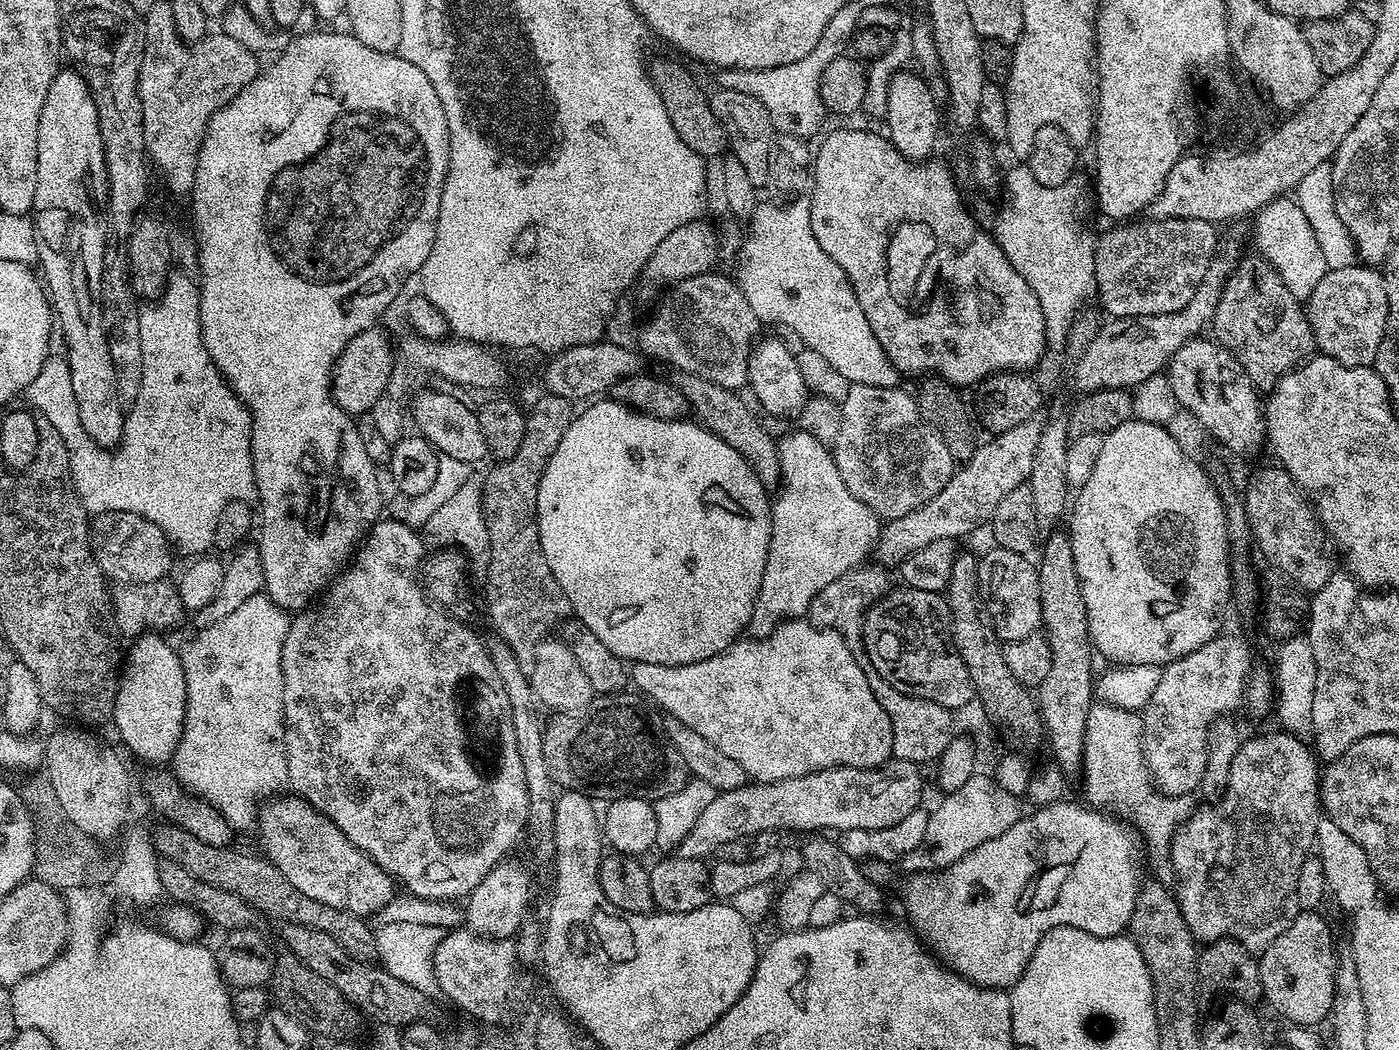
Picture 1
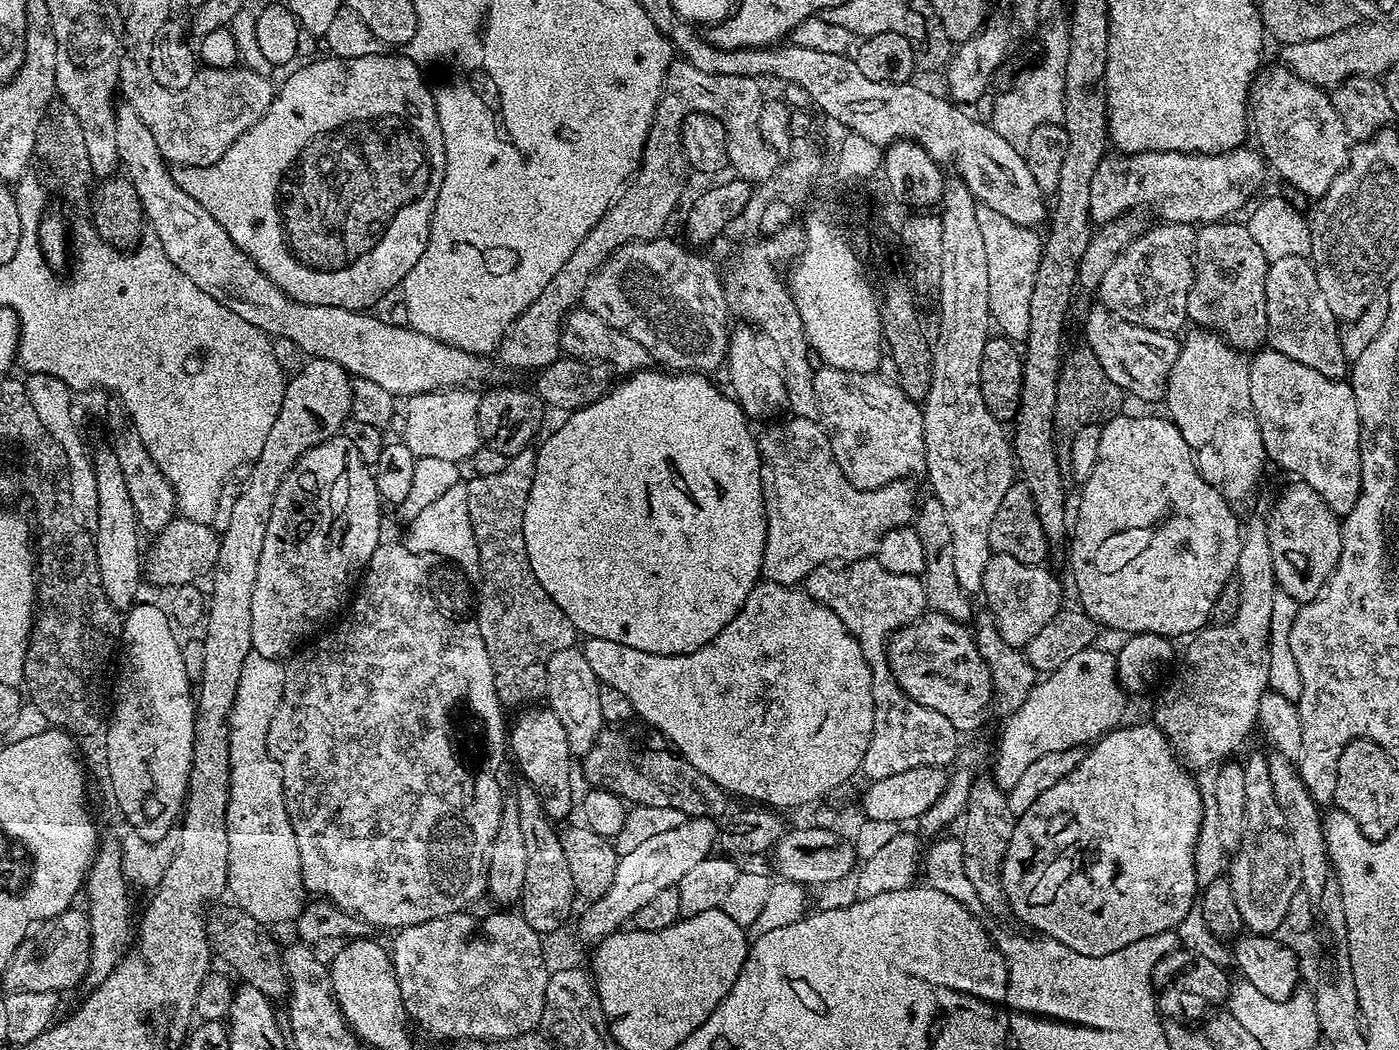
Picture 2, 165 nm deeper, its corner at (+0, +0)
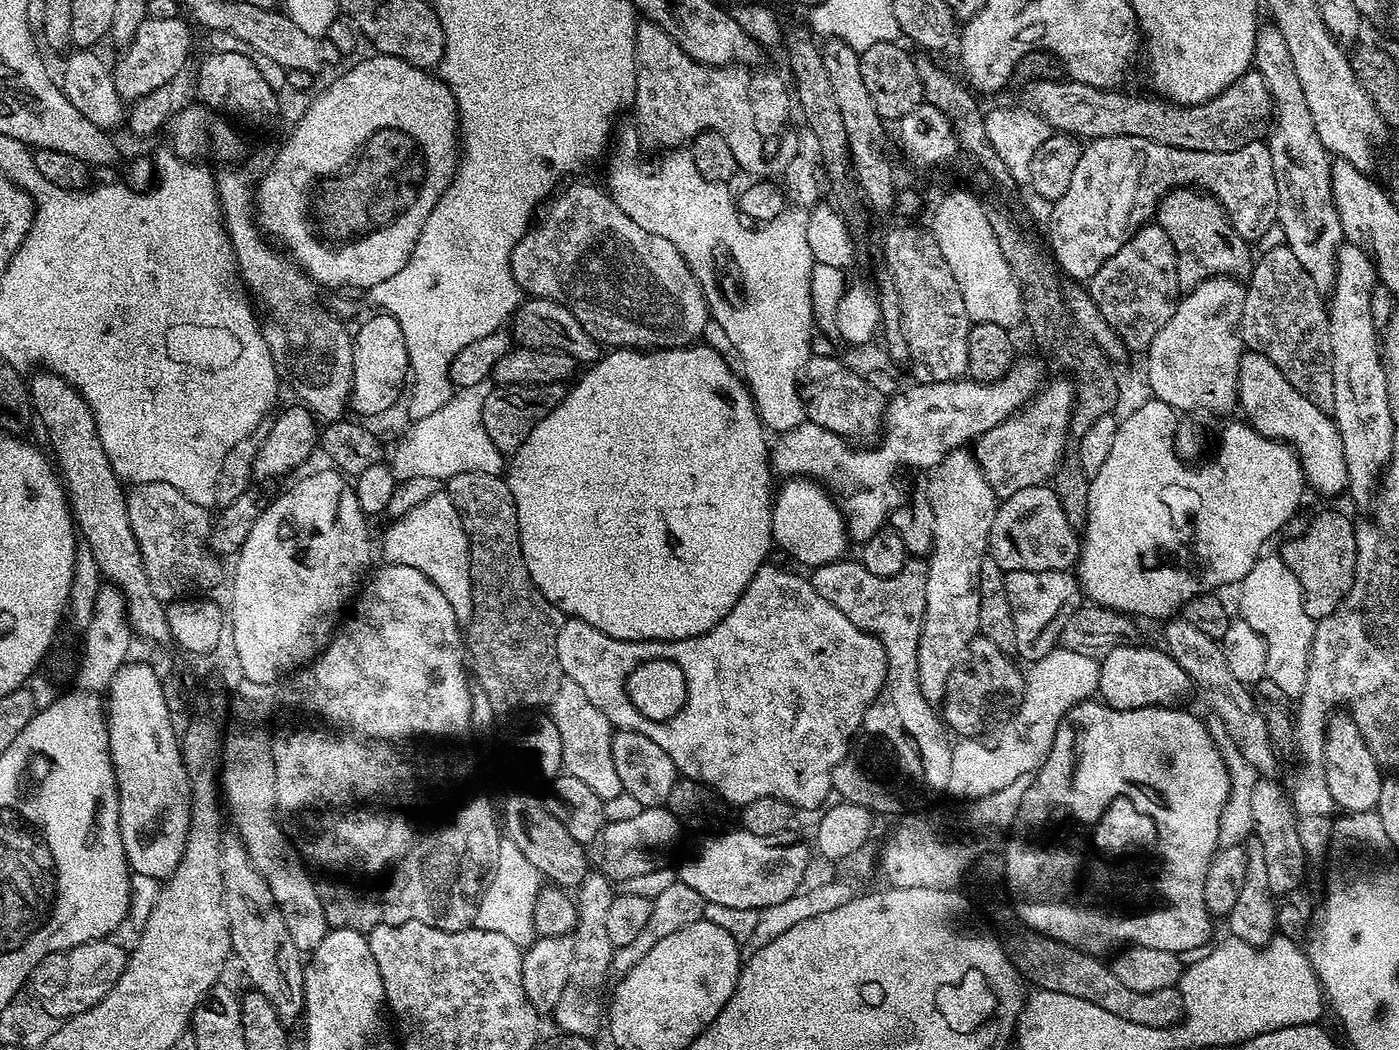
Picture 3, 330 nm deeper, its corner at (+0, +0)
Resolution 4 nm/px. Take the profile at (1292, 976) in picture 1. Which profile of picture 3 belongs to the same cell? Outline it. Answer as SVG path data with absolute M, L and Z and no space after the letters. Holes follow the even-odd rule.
M1089 698L1075 704L1061 720L1050 754L1036 769L1030 790L1026 790L1026 798L1022 798L1022 806L1016 815L1016 837L1009 842L1008 852L1003 853L1006 884L1016 895L1014 907L1034 930L1090 953L1103 953L1103 948L1111 944L1137 944L1177 954L1192 952L1200 947L1203 949L1212 936L1214 920L1202 898L1202 886L1206 886L1206 866L1210 866L1210 858L1218 847L1218 818L1222 818L1222 806L1226 806L1226 798L1230 794L1230 774L1226 770L1226 762L1214 738L1210 738L1203 719L1192 712L1183 712L1183 707L1114 709L1108 703L1096 702Z

